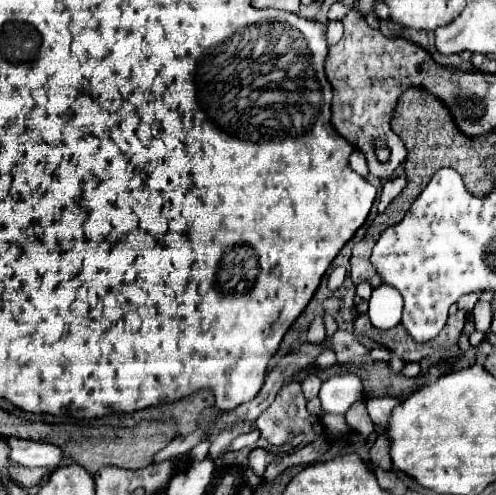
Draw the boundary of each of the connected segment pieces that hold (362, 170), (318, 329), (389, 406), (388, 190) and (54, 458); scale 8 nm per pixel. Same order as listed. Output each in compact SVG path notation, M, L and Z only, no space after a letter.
M355 150L355 152L351 154L351 158L349 158L349 164L351 164L351 168L353 168L357 174L361 174L363 178L367 178L367 176L369 176L369 170L367 170L367 162L365 162L363 152Z
M315 318L315 320L309 324L307 340L309 340L311 344L321 344L321 342L325 340L325 326L323 326L323 320L321 320L321 318Z
M373 398L373 400L367 400L367 410L369 410L369 416L371 416L373 424L379 424L379 426L387 428L389 414L393 412L393 406L399 406L397 398Z
M405 176L387 180L387 182L383 184L381 198L379 198L379 212L385 212L385 208L391 204L391 200L393 200L397 194L401 194L403 188L405 188Z
M9 438L9 446L11 460L25 468L57 468L65 460L63 450L57 448L55 444Z

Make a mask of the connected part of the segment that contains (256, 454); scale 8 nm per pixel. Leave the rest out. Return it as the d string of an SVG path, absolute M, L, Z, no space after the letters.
M255 448L255 450L251 450L251 454L249 454L249 468L251 468L257 476L261 476L261 474L265 472L265 466L271 464L273 456L275 456L273 452L267 452L267 450L263 450L263 448Z

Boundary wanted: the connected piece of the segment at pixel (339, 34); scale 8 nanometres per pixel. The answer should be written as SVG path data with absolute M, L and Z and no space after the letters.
M339 20L329 22L327 28L329 28L329 32L327 32L327 42L329 42L329 44L337 44L337 42L343 38L343 26L341 26L341 22L339 22Z

